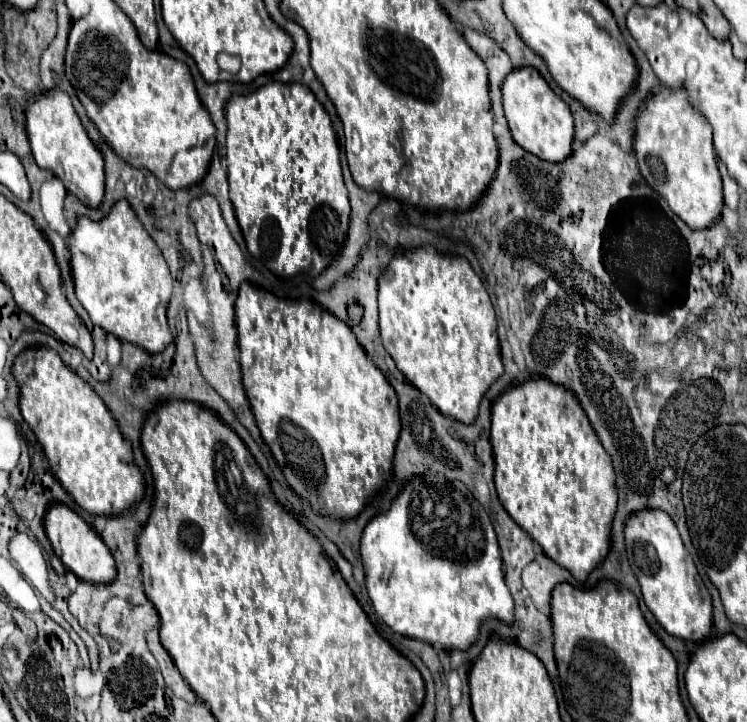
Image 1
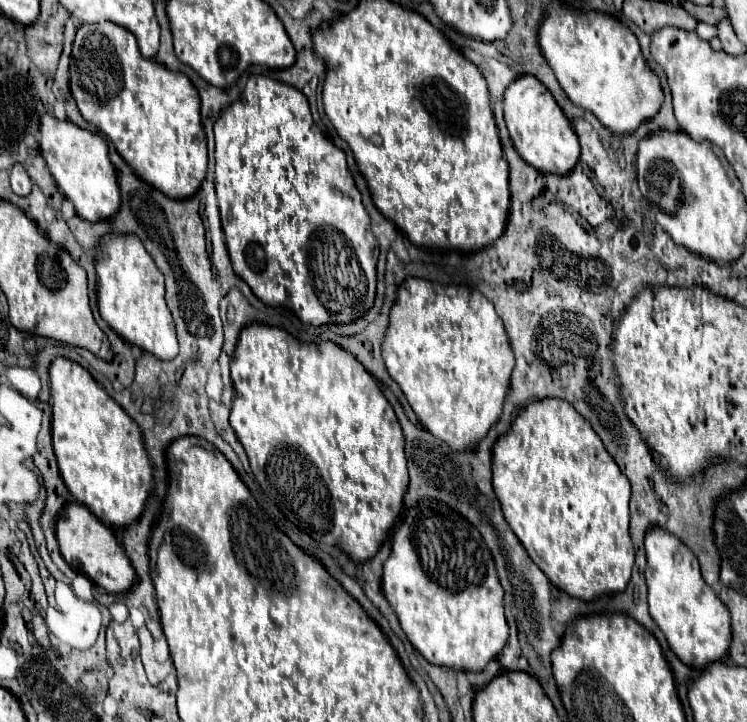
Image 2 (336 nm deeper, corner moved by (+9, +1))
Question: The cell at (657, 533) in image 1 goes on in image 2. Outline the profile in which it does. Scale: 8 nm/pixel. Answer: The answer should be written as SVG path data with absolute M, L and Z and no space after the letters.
M651 528L645 534L649 614L665 634L671 650L693 668L721 660L731 642L731 620L723 602L703 582L695 554L671 532Z

